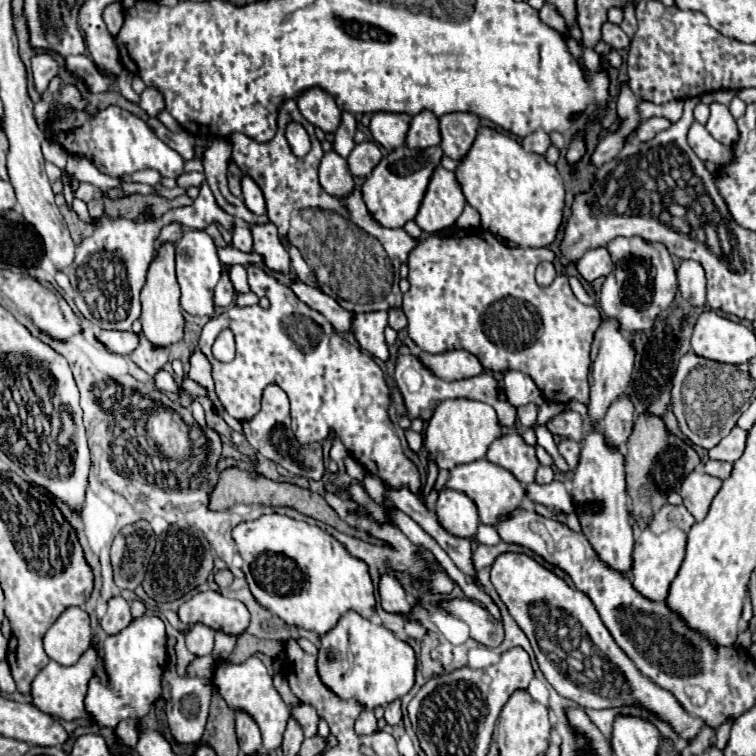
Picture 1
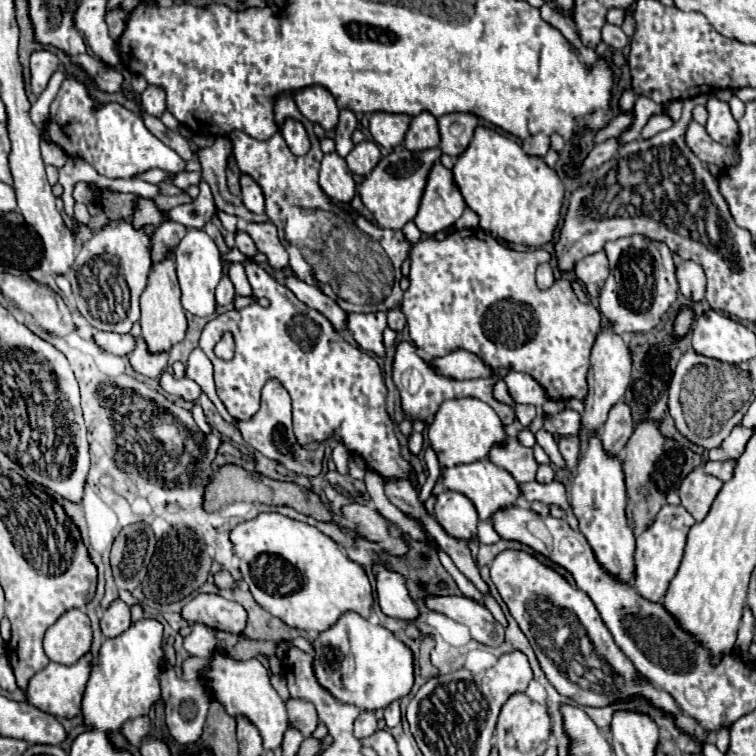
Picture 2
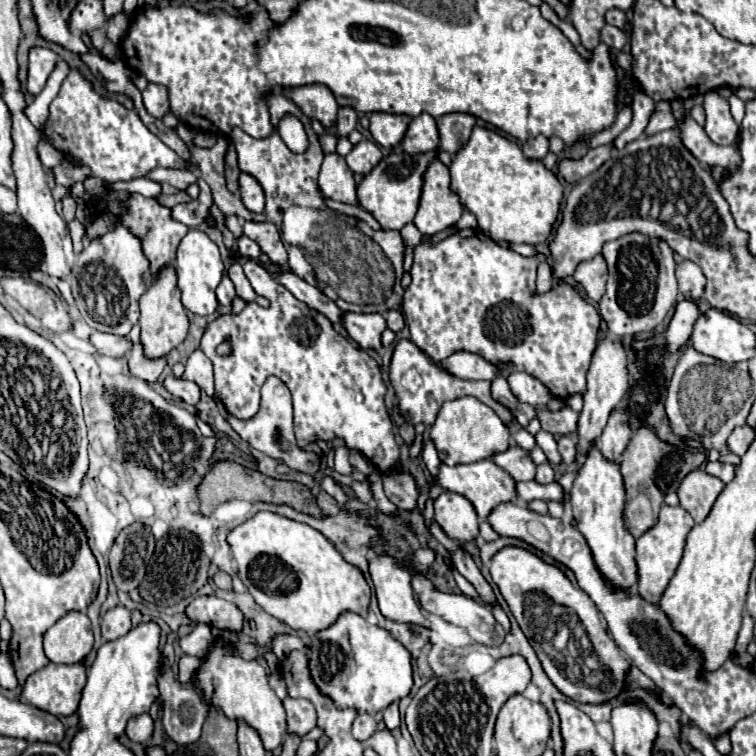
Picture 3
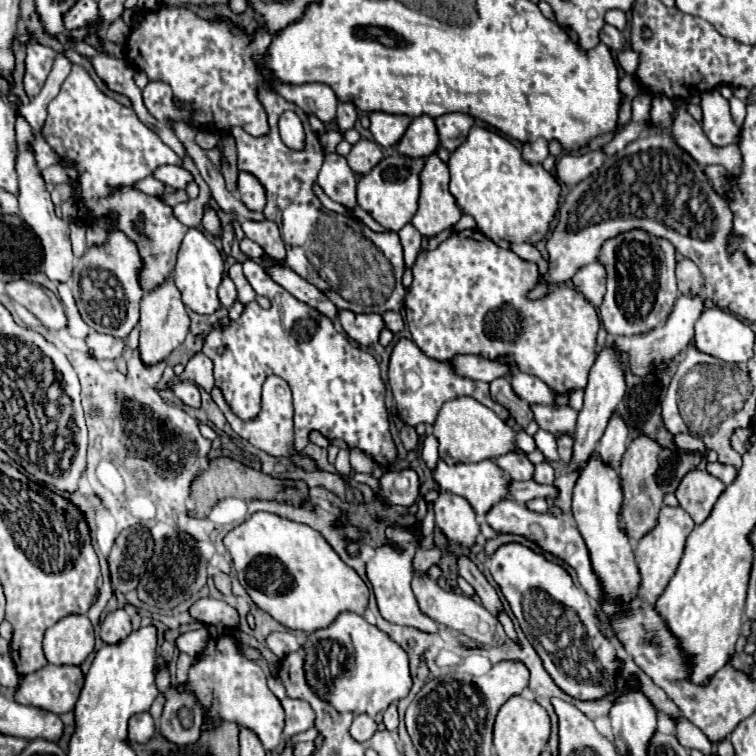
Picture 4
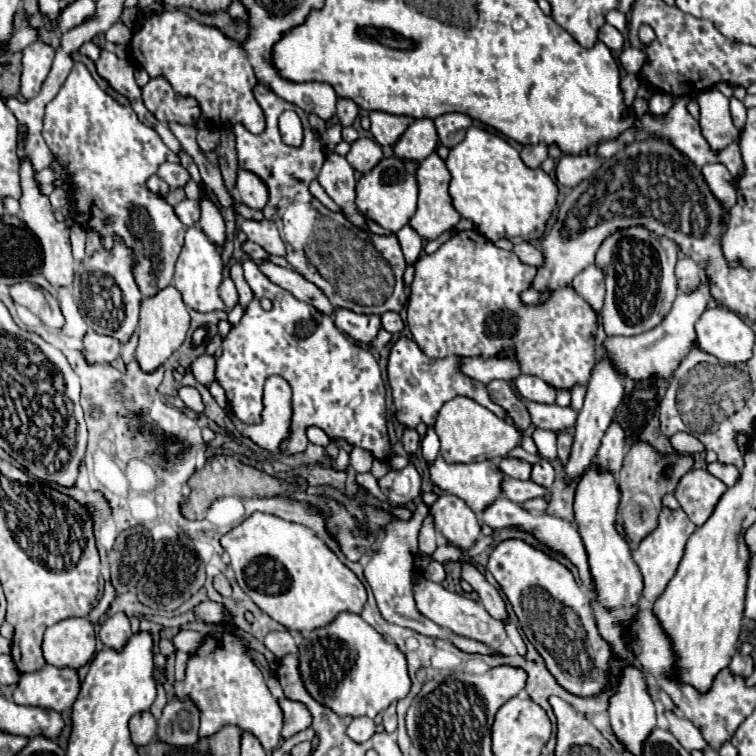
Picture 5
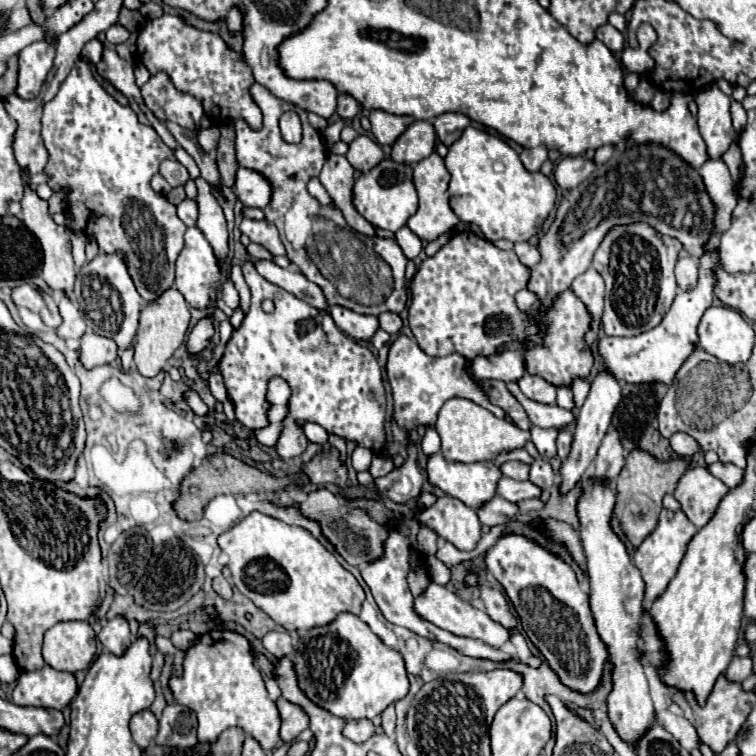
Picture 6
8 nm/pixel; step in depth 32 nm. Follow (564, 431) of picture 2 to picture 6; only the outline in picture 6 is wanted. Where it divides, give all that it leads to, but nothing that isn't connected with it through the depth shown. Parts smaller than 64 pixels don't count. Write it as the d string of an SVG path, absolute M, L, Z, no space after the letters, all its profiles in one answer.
M508 382L506 388L522 404L522 408L526 410L526 414L528 414L528 418L530 418L530 422L534 426L540 426L540 428L564 428L574 420L574 414L560 408L560 406L546 406L546 404L540 404L540 402L534 402L534 400L526 398L520 392L516 382Z

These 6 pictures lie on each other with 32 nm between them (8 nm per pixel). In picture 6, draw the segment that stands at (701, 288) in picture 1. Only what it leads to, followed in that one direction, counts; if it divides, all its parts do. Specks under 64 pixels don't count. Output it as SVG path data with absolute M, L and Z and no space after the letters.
M682 256L676 262L676 280L682 290L692 290L696 286L698 274L698 260L694 256Z

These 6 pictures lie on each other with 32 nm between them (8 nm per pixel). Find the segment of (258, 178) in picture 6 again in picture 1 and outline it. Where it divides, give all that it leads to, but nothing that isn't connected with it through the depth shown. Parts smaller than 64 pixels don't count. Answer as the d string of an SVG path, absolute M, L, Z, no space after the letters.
M250 176L242 178L242 196L244 196L244 204L248 210L252 210L254 214L266 214L264 194Z

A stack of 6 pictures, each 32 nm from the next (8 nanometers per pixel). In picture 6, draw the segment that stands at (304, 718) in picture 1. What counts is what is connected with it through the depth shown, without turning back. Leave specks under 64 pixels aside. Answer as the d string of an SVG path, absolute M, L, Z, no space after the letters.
M278 698L276 700L278 712L280 712L280 738L282 742L290 742L294 740L302 730L308 728L308 716L304 716L304 712L300 712L300 708L296 708L294 704L288 704L286 700Z

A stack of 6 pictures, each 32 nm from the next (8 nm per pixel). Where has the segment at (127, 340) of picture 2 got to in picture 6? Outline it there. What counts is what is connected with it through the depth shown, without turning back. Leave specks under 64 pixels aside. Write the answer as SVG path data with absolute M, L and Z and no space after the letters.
M86 332L80 340L78 348L78 360L84 368L96 368L100 364L110 364L118 358L118 348L114 340L108 340L104 336L98 336L94 332Z

